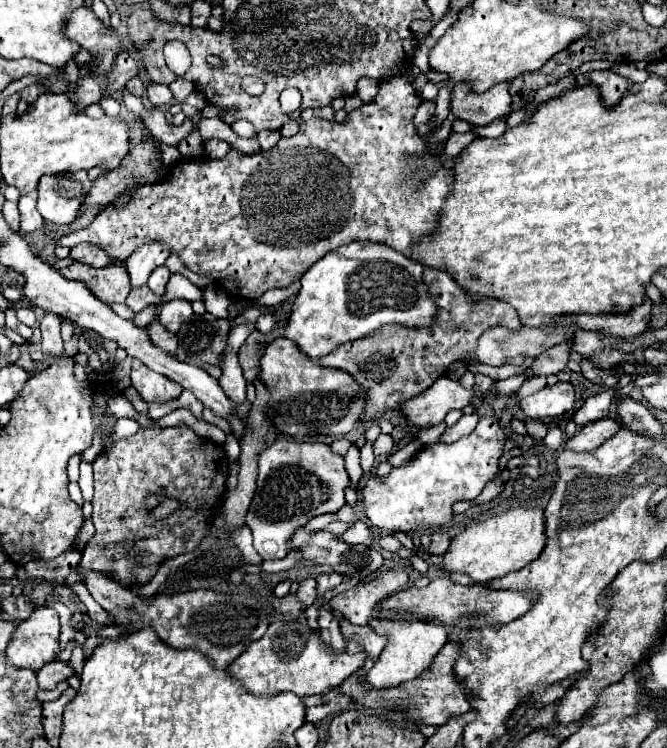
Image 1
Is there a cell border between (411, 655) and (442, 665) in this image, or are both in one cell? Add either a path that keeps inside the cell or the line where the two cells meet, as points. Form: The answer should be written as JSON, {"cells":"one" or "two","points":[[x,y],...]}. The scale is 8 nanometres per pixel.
{"cells":"two","points":[[370,689],[393,689],[420,678],[430,669],[435,656],[439,654],[441,648],[450,639]]}

